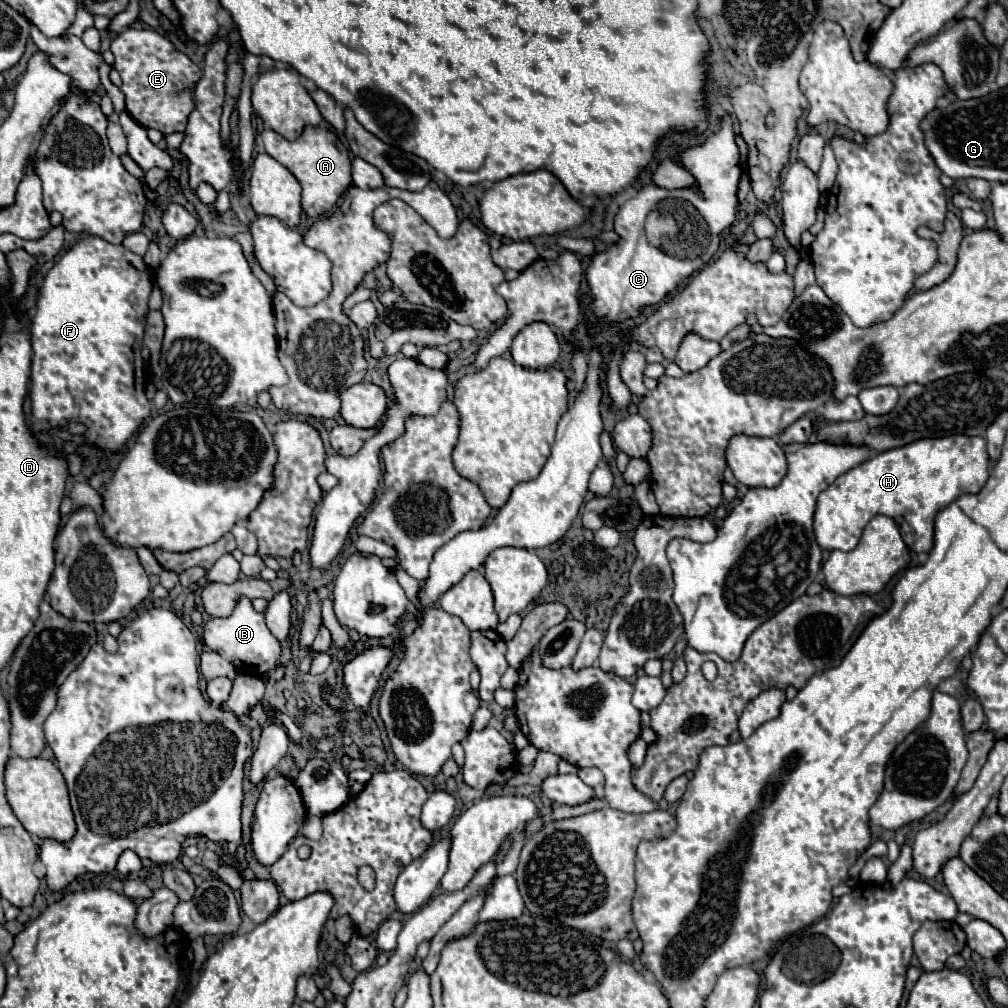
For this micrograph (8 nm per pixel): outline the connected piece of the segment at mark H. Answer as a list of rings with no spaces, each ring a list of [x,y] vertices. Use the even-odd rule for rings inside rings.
[[[951,434],[943,438],[919,438],[873,458],[841,474],[817,498],[815,536],[823,550],[853,550],[863,528],[877,514],[895,520],[905,544],[915,552],[933,548],[933,518],[965,492],[979,492],[989,478],[991,458],[981,436]]]

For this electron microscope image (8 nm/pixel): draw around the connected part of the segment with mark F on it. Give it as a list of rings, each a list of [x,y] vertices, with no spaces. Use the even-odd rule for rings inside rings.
[[[91,236],[87,240],[77,242],[69,252],[65,252],[61,256],[61,260],[47,272],[45,282],[39,290],[39,298],[37,298],[37,312],[31,318],[31,344],[33,344],[33,360],[31,360],[31,420],[29,426],[33,430],[45,430],[49,426],[63,426],[69,420],[77,420],[83,422],[87,426],[87,440],[89,444],[95,444],[99,448],[105,450],[117,450],[121,448],[131,436],[133,432],[143,424],[143,420],[149,416],[151,412],[151,404],[145,396],[145,366],[141,360],[141,346],[143,346],[143,326],[145,326],[145,316],[147,316],[147,300],[153,288],[153,280],[151,280],[151,270],[143,264],[143,258],[129,254],[131,250],[123,248],[121,244],[111,244],[105,242],[97,236]]]

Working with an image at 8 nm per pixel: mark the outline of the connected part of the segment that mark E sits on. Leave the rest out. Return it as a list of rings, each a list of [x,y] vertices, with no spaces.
[[[127,28],[111,42],[111,52],[115,56],[113,68],[119,72],[125,94],[127,112],[145,128],[155,128],[159,132],[173,134],[185,130],[185,120],[193,110],[193,100],[189,100],[189,88],[201,78],[201,68],[183,52],[179,52],[167,36],[153,28]]]

